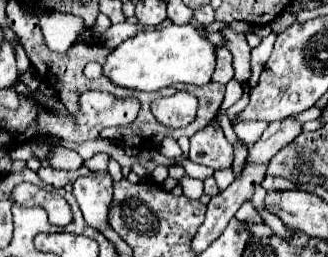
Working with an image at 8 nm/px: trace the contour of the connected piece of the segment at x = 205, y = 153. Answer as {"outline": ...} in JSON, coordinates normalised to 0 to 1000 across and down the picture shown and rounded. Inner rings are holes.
{"outline":[[[637,479],[619,510],[582,533],[576,619],[649,658],[692,658],[710,634],[710,564],[686,541],[668,494]]]}

